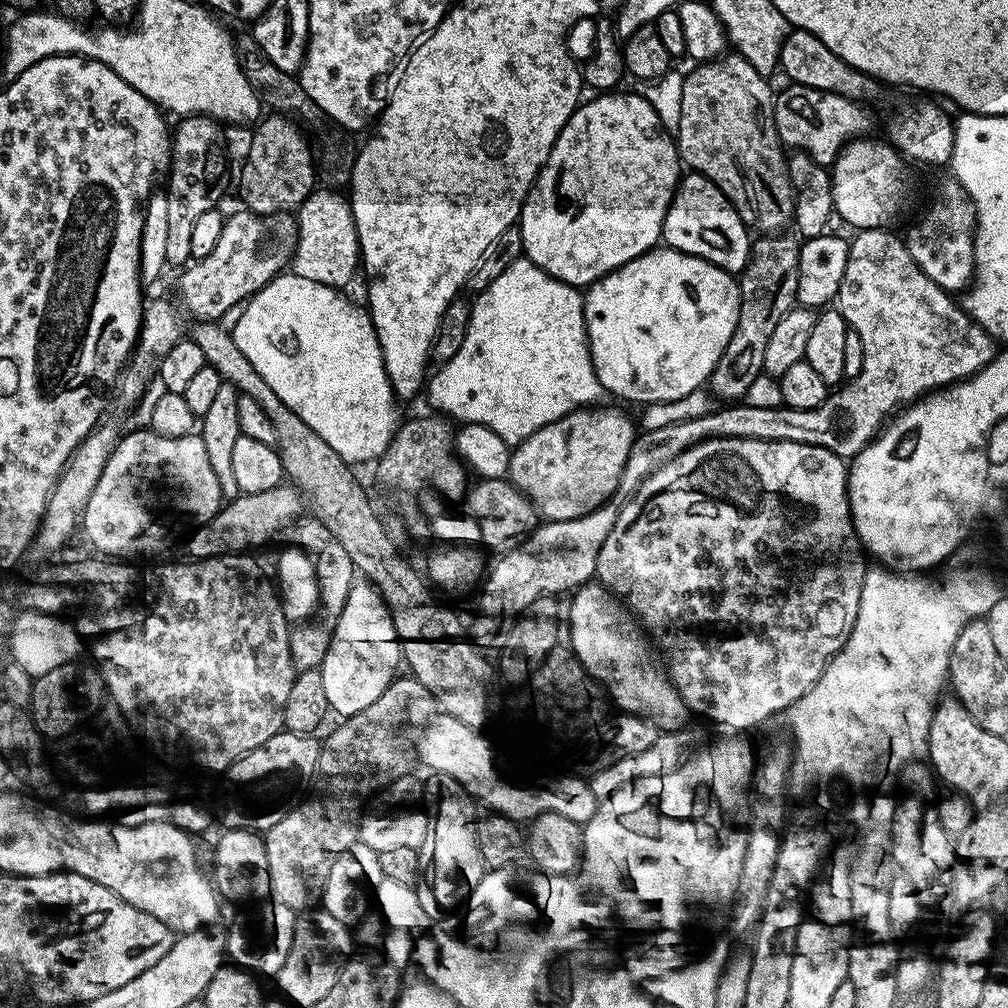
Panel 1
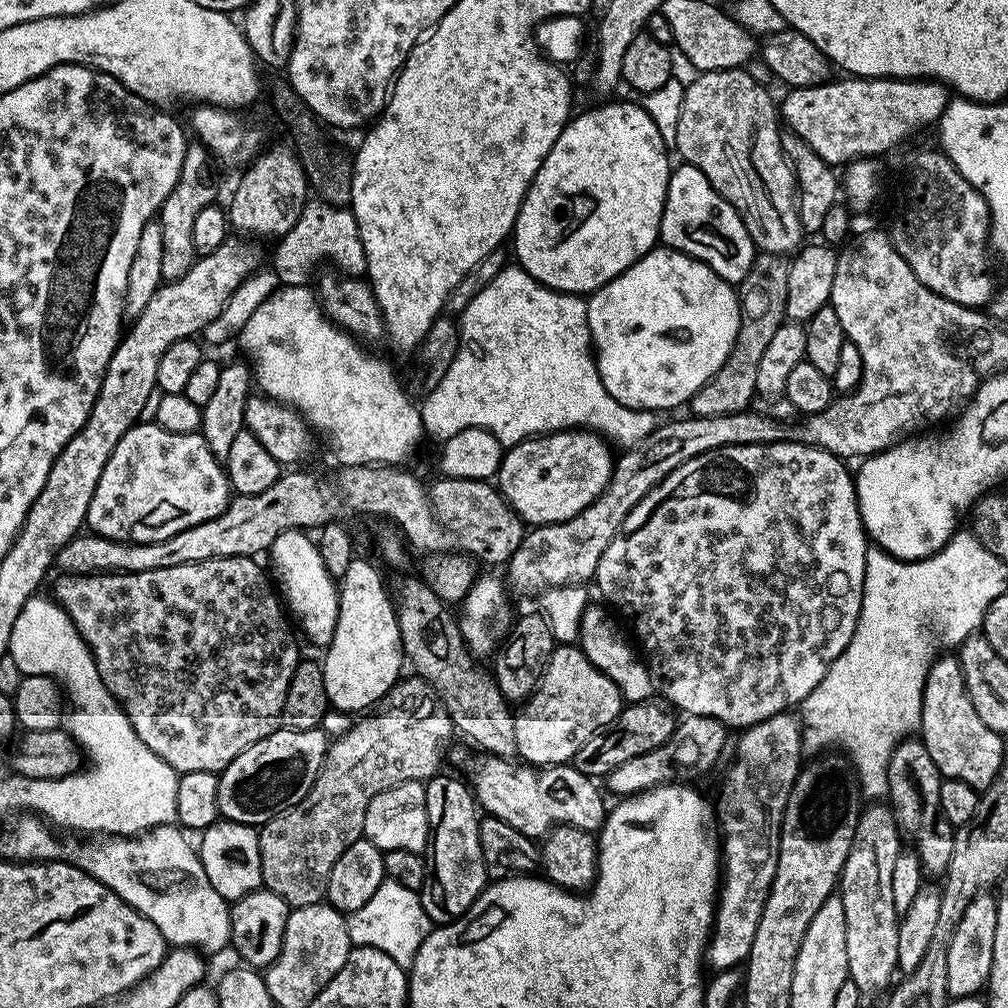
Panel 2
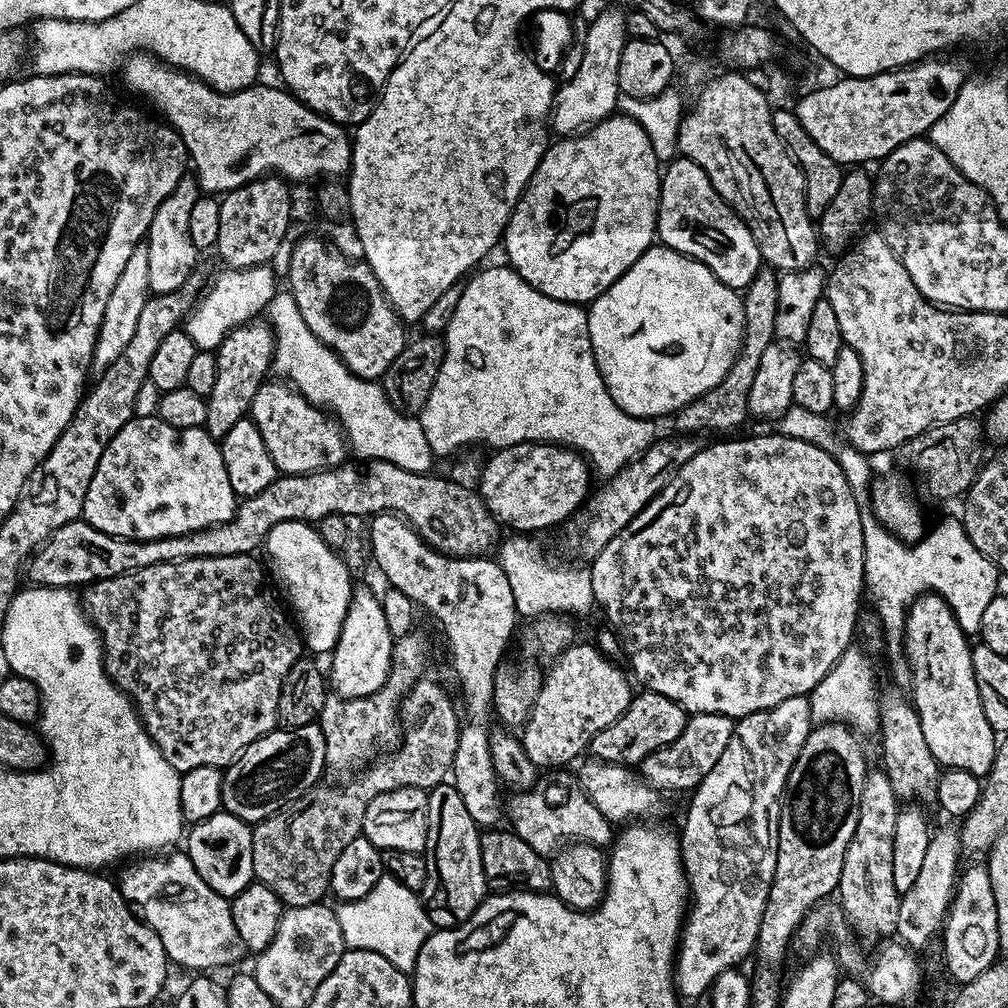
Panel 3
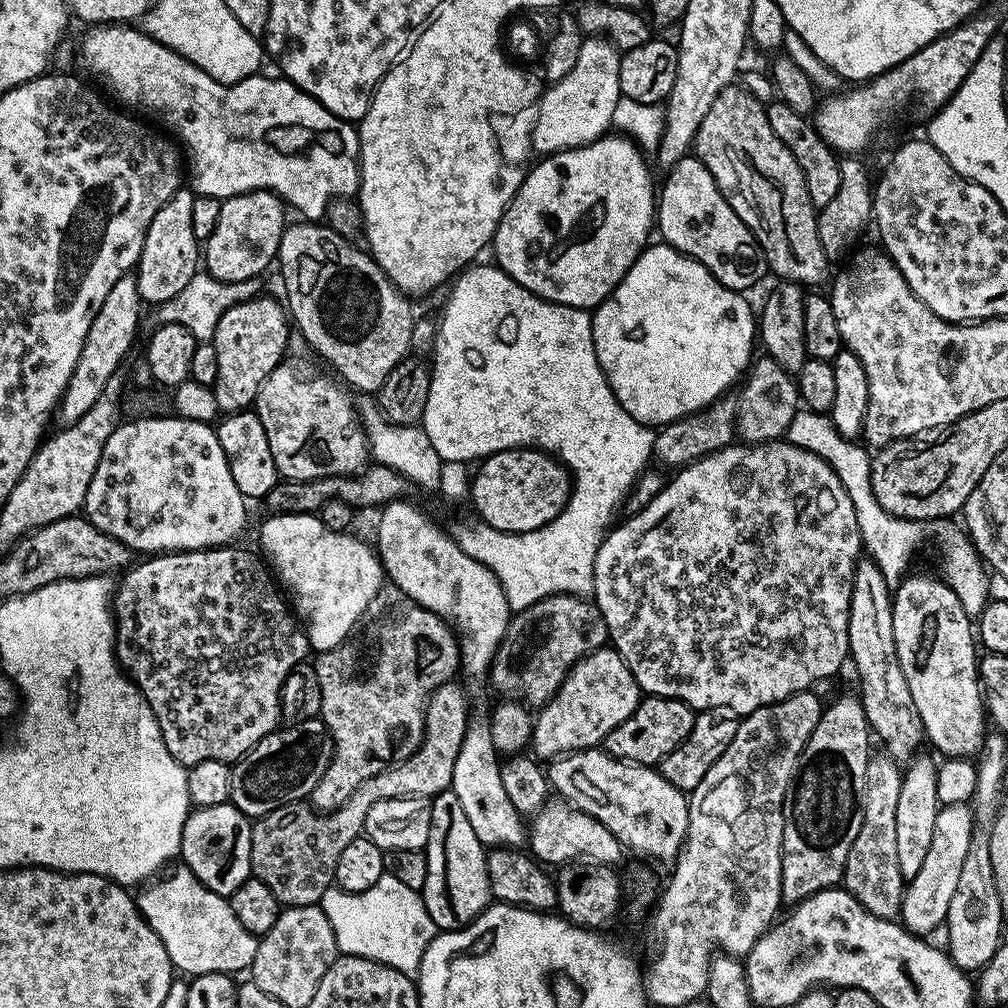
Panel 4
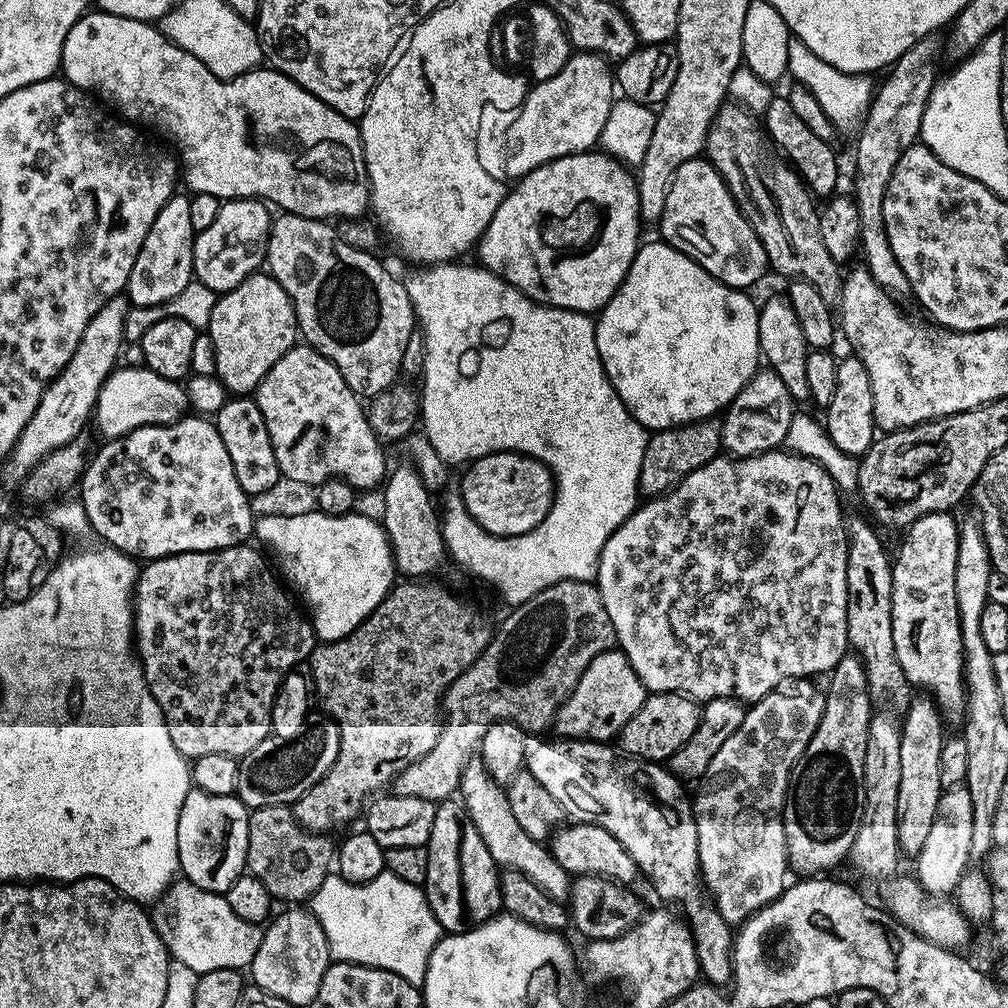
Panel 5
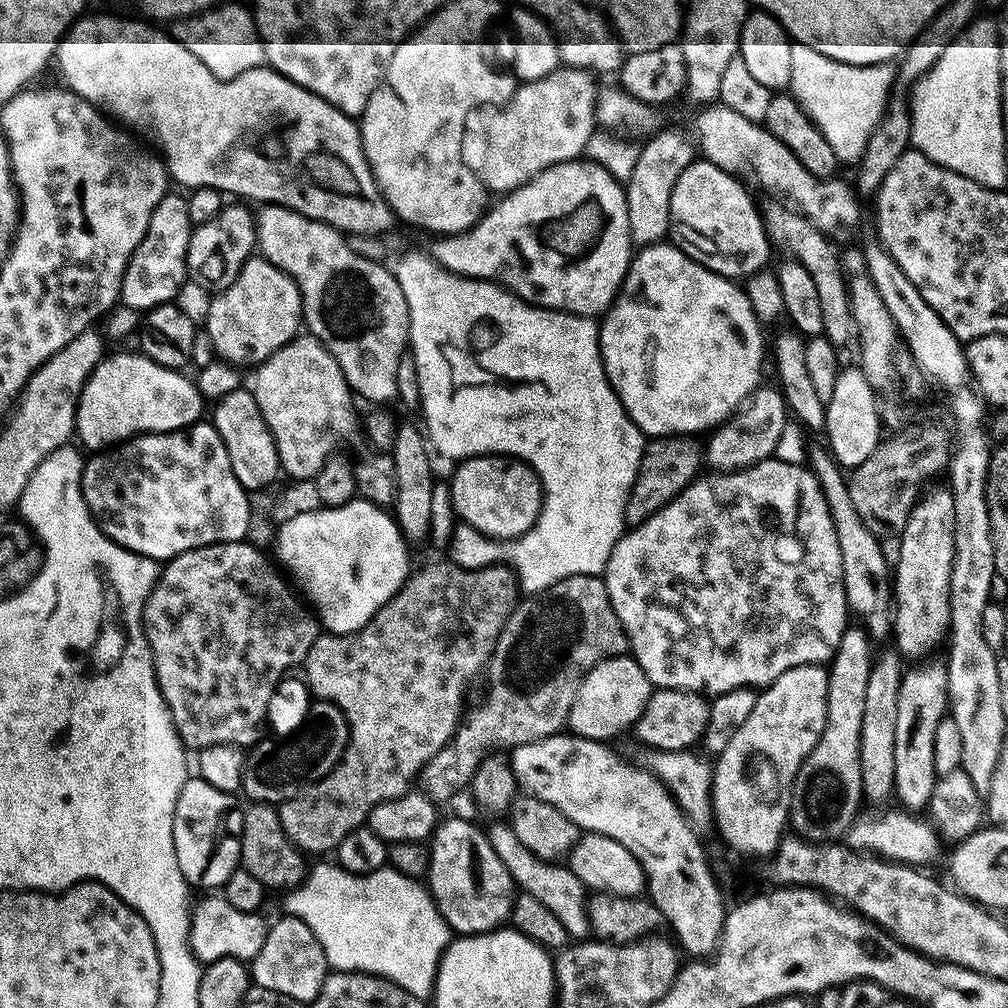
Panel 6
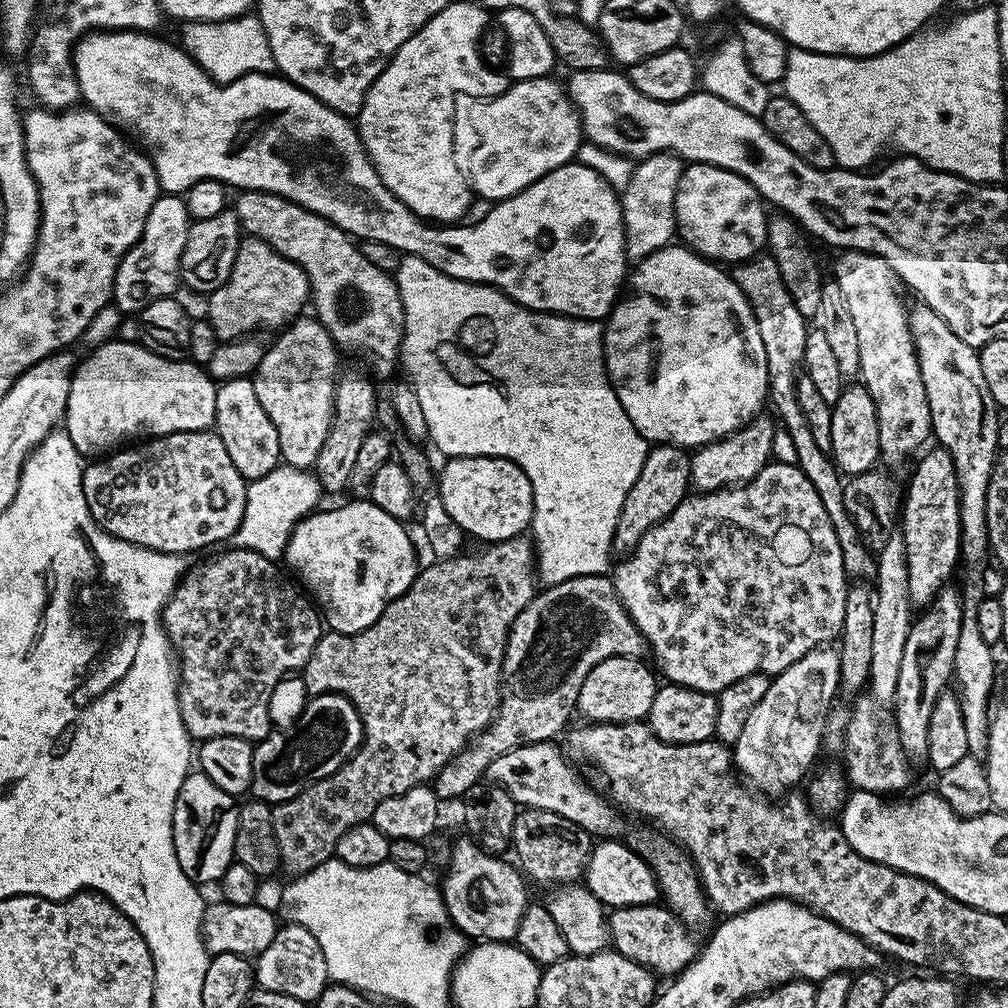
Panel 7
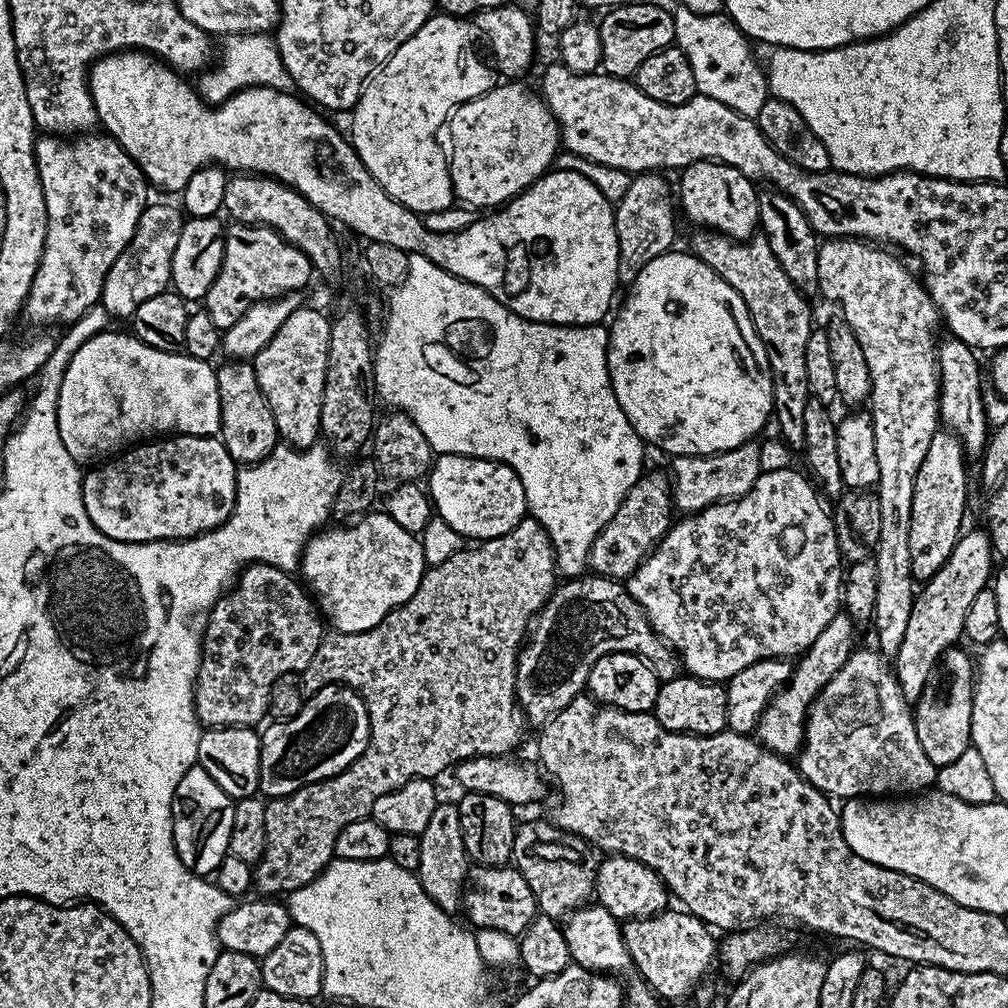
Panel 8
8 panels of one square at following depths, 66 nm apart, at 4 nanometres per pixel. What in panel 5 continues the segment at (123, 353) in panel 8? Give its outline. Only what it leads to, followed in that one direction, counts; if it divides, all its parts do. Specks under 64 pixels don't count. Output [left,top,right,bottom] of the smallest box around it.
[94,366,189,441]

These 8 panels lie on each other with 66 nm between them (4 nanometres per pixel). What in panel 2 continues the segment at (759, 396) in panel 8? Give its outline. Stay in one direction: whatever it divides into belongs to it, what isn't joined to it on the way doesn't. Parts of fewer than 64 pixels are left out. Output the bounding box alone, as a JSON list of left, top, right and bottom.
[587,246,740,410]

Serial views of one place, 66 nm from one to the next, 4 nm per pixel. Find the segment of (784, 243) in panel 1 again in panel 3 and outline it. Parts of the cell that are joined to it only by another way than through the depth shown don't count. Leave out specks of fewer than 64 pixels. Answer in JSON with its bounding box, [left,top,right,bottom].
[675,270,778,434]

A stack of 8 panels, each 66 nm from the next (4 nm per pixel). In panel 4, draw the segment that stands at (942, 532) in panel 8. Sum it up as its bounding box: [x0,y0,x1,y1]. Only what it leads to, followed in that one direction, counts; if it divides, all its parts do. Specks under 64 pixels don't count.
[892,575,986,758]

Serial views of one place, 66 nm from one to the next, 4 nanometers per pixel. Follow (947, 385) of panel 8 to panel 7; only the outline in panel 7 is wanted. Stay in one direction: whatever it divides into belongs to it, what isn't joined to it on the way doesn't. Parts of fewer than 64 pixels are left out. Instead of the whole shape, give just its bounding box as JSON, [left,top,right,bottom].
[908,302,1001,561]

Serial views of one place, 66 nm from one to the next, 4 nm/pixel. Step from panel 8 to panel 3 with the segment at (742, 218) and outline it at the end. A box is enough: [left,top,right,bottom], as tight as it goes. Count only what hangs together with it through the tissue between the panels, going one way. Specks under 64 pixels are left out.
[656,158,762,290]

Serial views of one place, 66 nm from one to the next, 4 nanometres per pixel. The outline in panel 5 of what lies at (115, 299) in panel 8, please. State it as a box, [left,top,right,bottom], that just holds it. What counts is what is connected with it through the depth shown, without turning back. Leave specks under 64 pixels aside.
[126,194,196,308]

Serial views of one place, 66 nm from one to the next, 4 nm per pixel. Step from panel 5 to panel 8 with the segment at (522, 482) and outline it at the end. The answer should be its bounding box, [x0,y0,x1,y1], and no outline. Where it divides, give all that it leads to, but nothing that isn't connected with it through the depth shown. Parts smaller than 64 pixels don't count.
[426,455,528,542]

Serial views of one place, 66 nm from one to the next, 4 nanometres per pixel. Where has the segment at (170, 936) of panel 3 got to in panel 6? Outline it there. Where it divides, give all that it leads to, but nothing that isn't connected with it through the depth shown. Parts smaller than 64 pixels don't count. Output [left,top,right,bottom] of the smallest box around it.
[189,894,269,963]

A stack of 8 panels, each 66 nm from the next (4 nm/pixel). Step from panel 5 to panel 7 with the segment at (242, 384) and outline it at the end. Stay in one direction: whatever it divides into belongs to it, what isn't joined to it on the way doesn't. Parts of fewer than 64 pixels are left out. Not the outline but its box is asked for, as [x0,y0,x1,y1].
[206,235,311,342]

